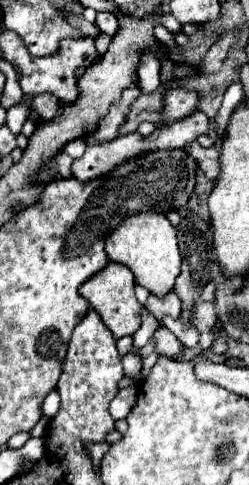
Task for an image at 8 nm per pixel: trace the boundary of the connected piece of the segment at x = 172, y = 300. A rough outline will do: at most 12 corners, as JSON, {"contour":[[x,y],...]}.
{"contour":[[174,291],[164,297],[150,295],[146,307],[158,321],[180,317],[180,297]]}

